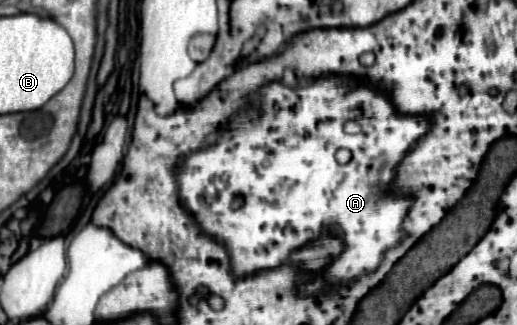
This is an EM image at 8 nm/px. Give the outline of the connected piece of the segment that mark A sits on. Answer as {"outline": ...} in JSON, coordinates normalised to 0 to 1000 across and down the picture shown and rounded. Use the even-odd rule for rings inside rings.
{"outline":[[[638,231],[600,243],[584,274],[565,274],[542,249],[530,249],[507,268],[503,298],[487,311],[480,342],[445,372],[414,446],[364,477],[344,508],[340,551],[348,569],[348,618],[379,662],[395,717],[437,754],[449,834],[456,846],[538,822],[569,766],[580,766],[615,729],[627,692],[642,692],[642,717],[669,729],[669,766],[634,822],[627,846],[634,871],[623,865],[623,852],[611,852],[607,865],[584,877],[584,902],[615,908],[631,895],[634,877],[673,871],[723,834],[735,815],[743,772],[778,742],[778,680],[797,631],[797,612],[766,600],[747,606],[739,569],[762,551],[770,495],[828,397],[832,378],[824,360],[774,360],[743,280],[727,280],[704,255],[692,255],[689,268],[662,237]],[[673,372],[689,372],[700,403],[673,409],[665,397],[665,378]],[[662,452],[681,465],[681,489],[669,508],[658,508],[646,483]]]}

